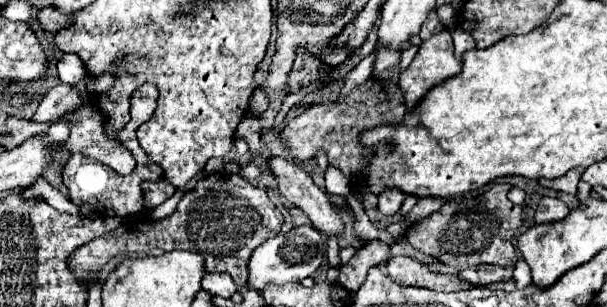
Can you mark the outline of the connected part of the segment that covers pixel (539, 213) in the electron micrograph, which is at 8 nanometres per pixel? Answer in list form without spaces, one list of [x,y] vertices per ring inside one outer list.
[[[545,196],[545,198],[541,198],[541,202],[535,210],[535,222],[555,222],[555,220],[565,218],[565,214],[569,214],[569,208],[563,200]]]

